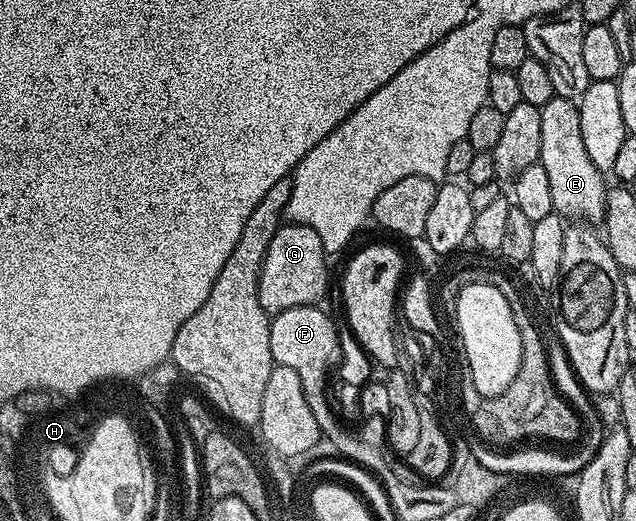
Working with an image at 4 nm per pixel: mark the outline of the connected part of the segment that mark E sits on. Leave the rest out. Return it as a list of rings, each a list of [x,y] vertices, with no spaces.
[[[553,96],[540,114],[540,154],[538,163],[544,166],[548,173],[548,182],[552,185],[552,202],[554,211],[563,218],[581,218],[591,225],[598,226],[606,218],[606,189],[607,177],[592,164],[592,158],[588,158],[588,149],[584,146],[584,133],[580,130],[580,110],[577,103],[566,100],[562,96]]]

